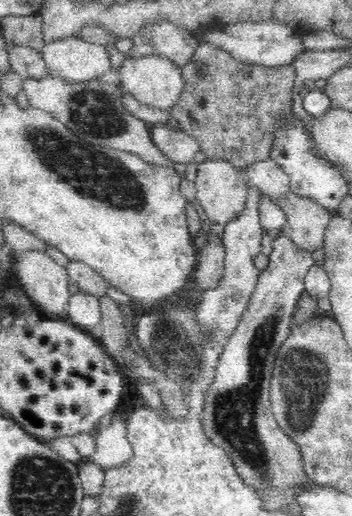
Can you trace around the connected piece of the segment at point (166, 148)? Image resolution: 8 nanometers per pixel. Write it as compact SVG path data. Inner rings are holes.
M157 123L151 125L151 135L155 145L167 159L175 164L190 164L194 162L195 153L199 150L198 141L187 135L178 126Z

